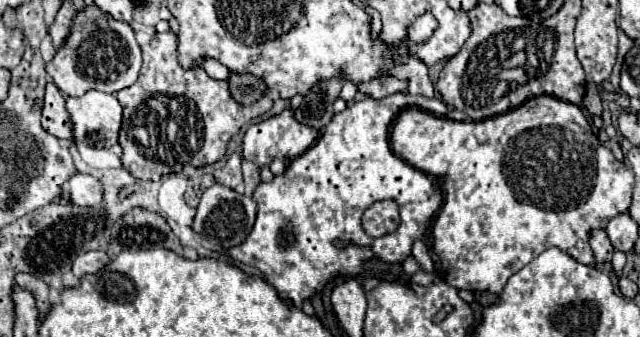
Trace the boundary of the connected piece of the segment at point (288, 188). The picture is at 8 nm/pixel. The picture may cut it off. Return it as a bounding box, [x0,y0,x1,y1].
[230,94,448,306]

